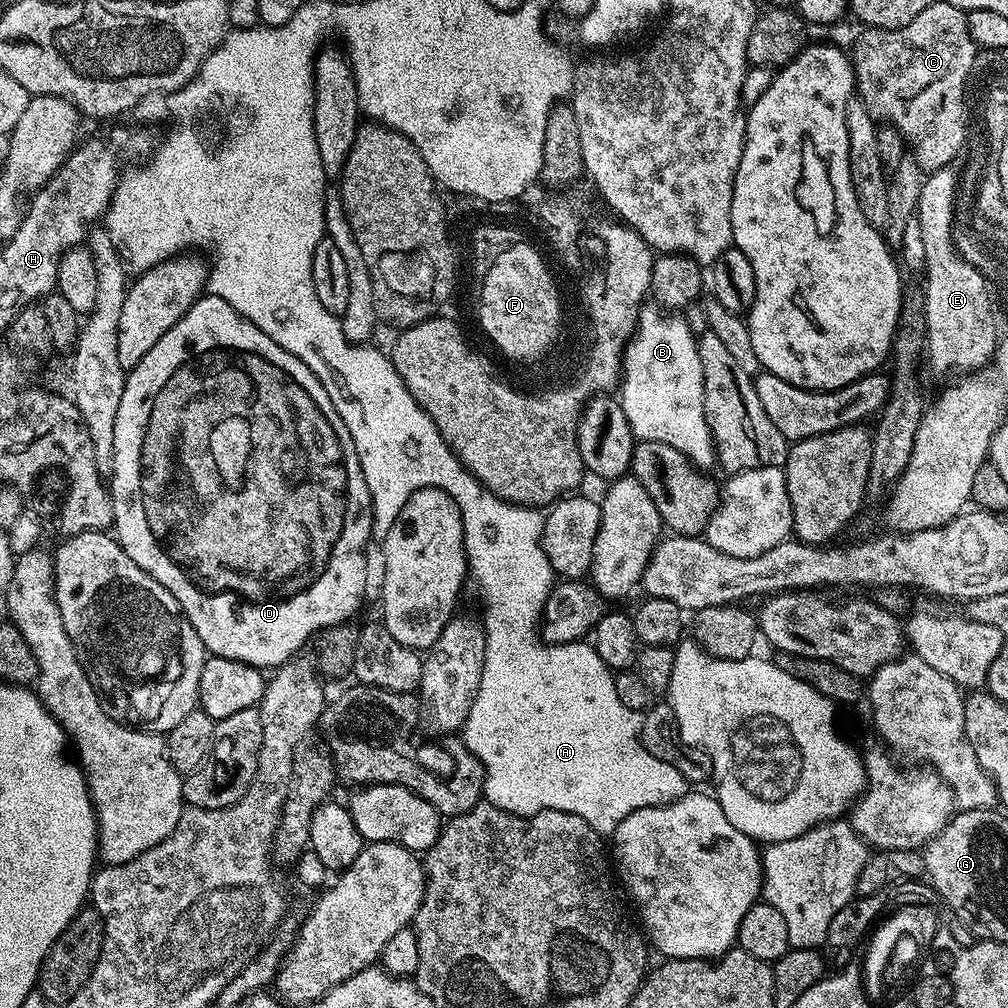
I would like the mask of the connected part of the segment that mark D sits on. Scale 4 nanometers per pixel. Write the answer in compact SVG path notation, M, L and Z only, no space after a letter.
M201 295L190 310L127 373L118 418L114 418L114 458L110 477L114 535L122 550L150 578L170 590L191 622L198 638L211 655L272 670L297 655L296 652L315 632L323 633L351 621L364 587L368 584L368 556L364 551L372 540L372 495L368 492L362 466L350 430L338 414L322 382L294 354L282 350L258 326L234 310L222 298Z

